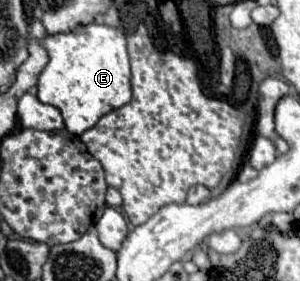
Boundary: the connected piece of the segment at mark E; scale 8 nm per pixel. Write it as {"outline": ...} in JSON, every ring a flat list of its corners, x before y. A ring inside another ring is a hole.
{"outline":[[33,21,31,35,49,55,45,69,39,75,37,97,41,103,53,105,61,111,69,133,81,135,95,127,103,115,131,101,131,69,123,31,109,25,89,23,67,33,49,35,39,21]]}

